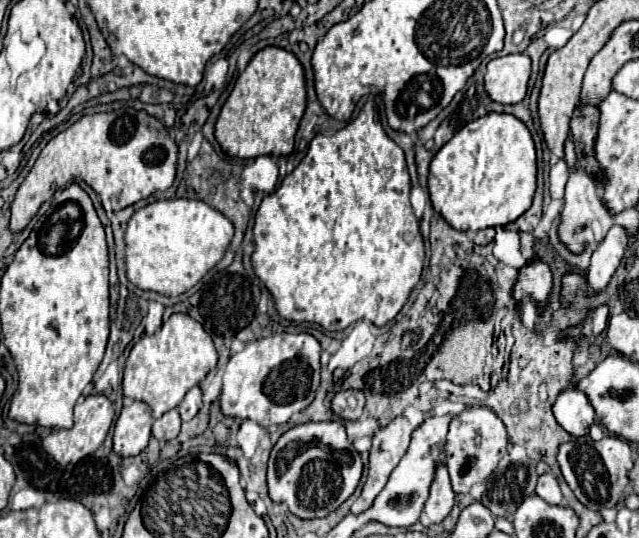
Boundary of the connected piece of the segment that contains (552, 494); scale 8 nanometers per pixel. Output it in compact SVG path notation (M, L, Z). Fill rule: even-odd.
M543 473L543 475L539 477L539 483L537 483L537 487L535 487L535 493L537 493L541 499L545 499L547 503L553 503L553 505L559 505L561 499L563 499L563 495L561 495L561 491L559 491L559 485L557 485L557 479L555 479L551 473Z

